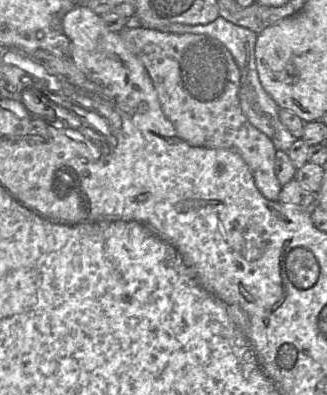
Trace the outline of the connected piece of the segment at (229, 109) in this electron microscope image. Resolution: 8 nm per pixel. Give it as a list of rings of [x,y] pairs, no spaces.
[[[126,26],[123,30],[119,32],[121,39],[123,40],[127,49],[144,65],[146,70],[148,71],[154,87],[157,91],[158,98],[162,107],[162,110],[165,116],[171,121],[175,130],[177,131],[178,135],[189,143],[192,146],[197,147],[209,147],[209,148],[223,148],[223,149],[230,149],[242,156],[245,162],[248,164],[253,177],[255,184],[261,194],[272,201],[279,200],[279,194],[282,189],[282,185],[280,184],[276,173],[275,173],[275,155],[276,155],[276,148],[272,142],[272,140],[253,126],[245,116],[242,111],[239,99],[239,89],[240,89],[240,79],[241,73],[240,70],[232,57],[231,53],[228,49],[218,40],[203,34],[174,34],[174,33],[167,33],[160,30],[154,29],[147,29],[142,27],[128,27]]]

